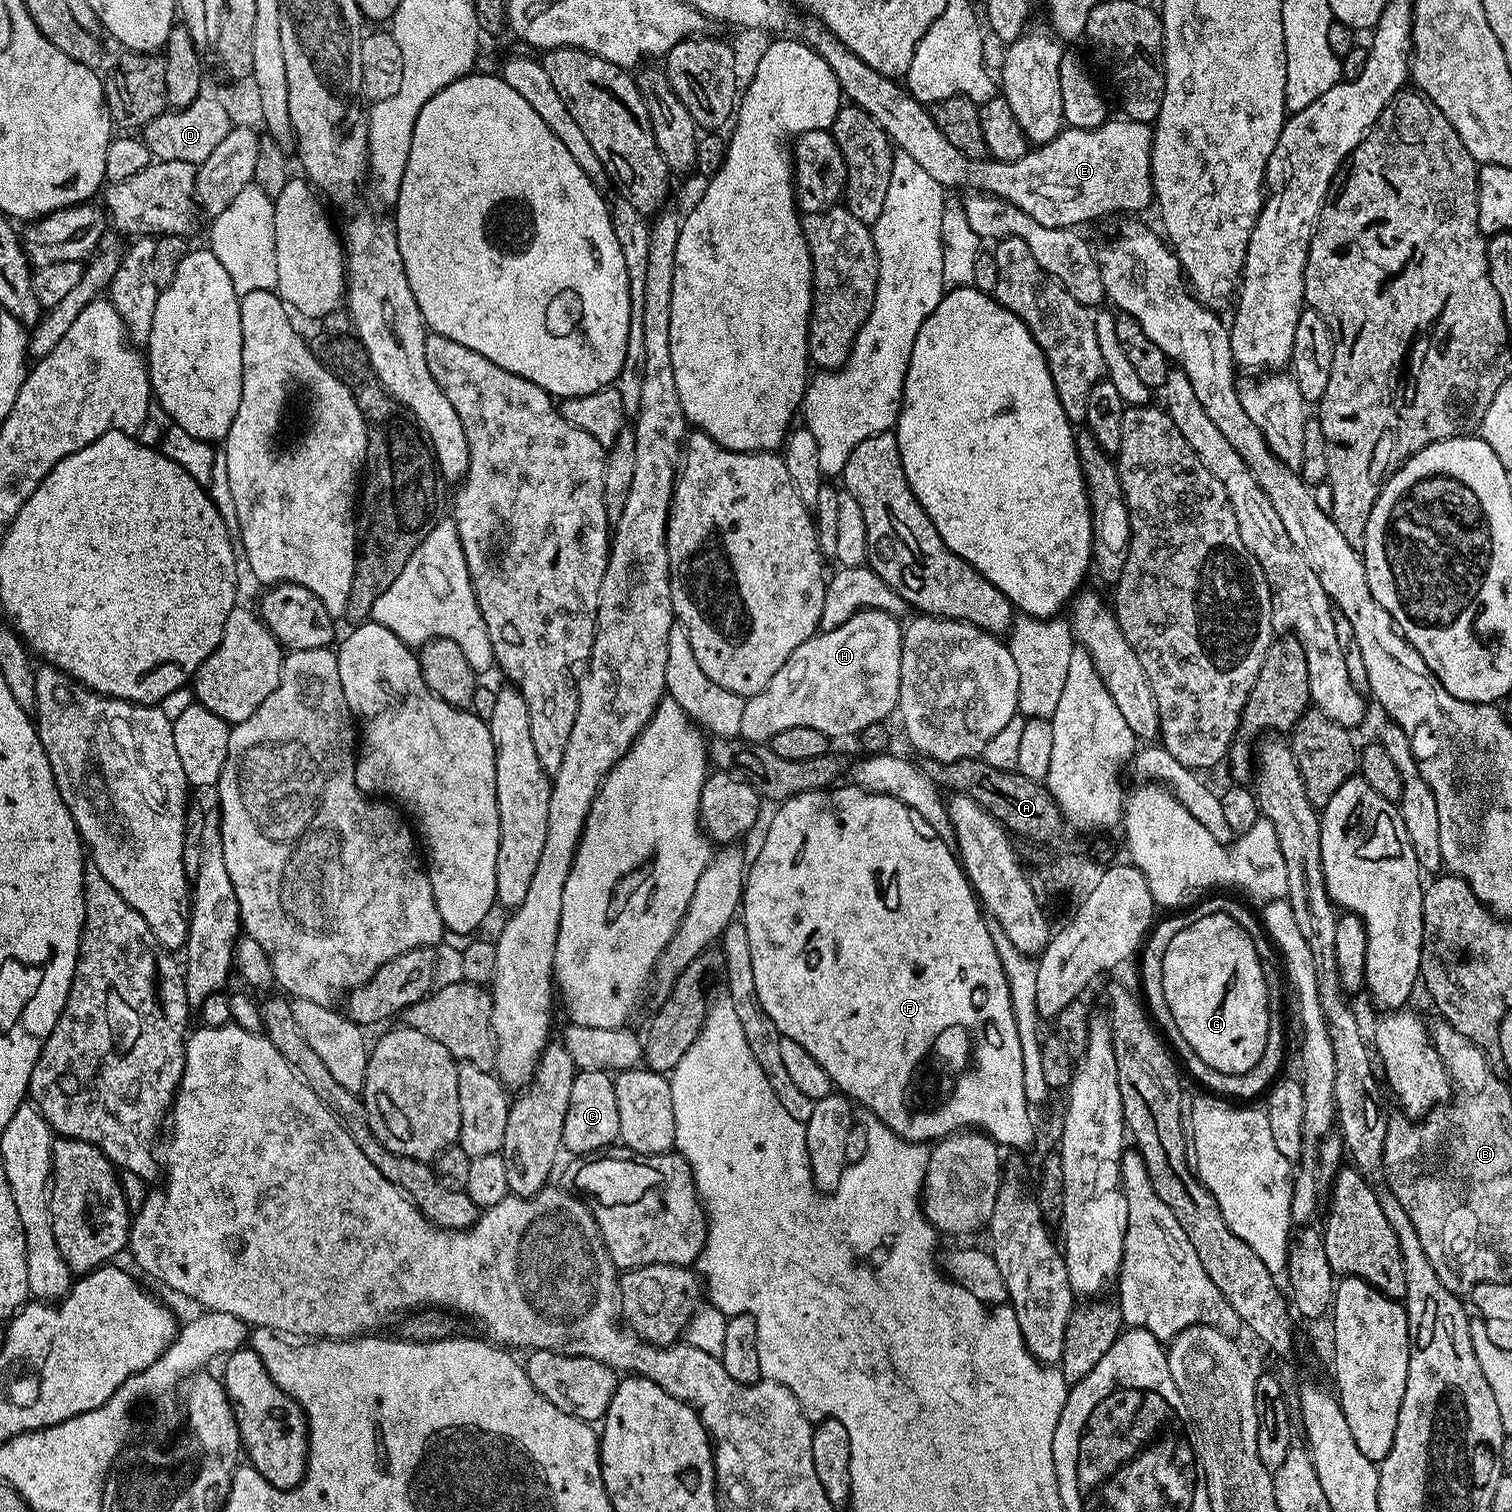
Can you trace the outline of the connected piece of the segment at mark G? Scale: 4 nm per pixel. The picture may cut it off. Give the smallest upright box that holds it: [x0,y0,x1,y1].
[1162,912,1270,1074]

